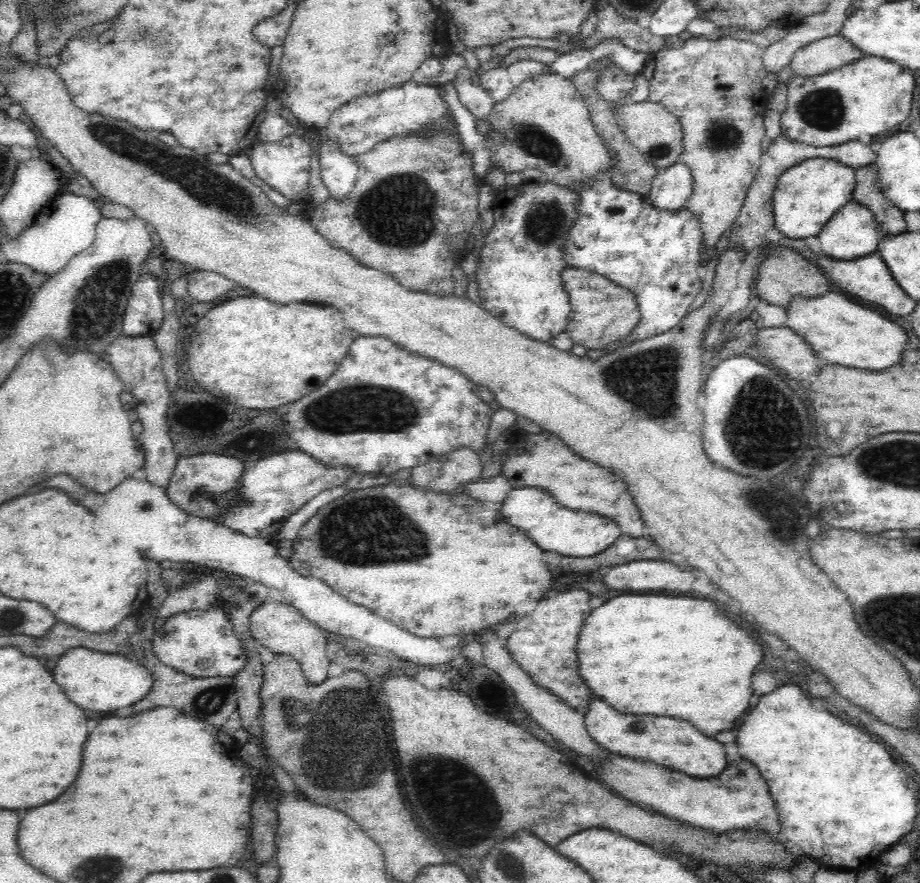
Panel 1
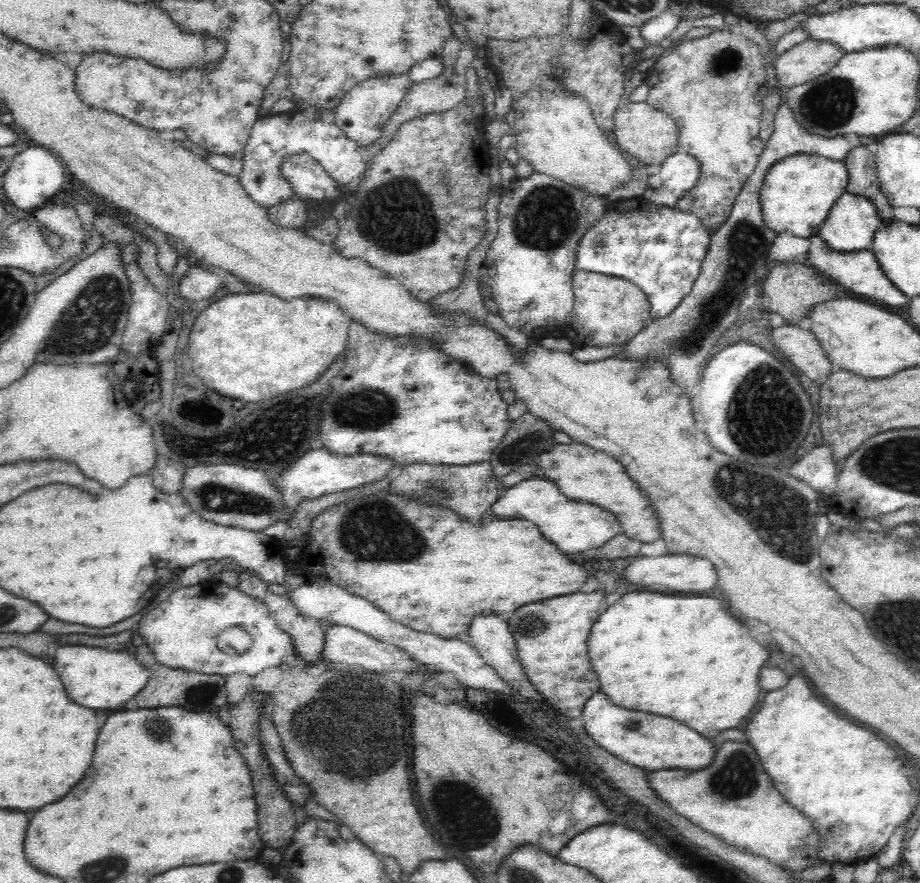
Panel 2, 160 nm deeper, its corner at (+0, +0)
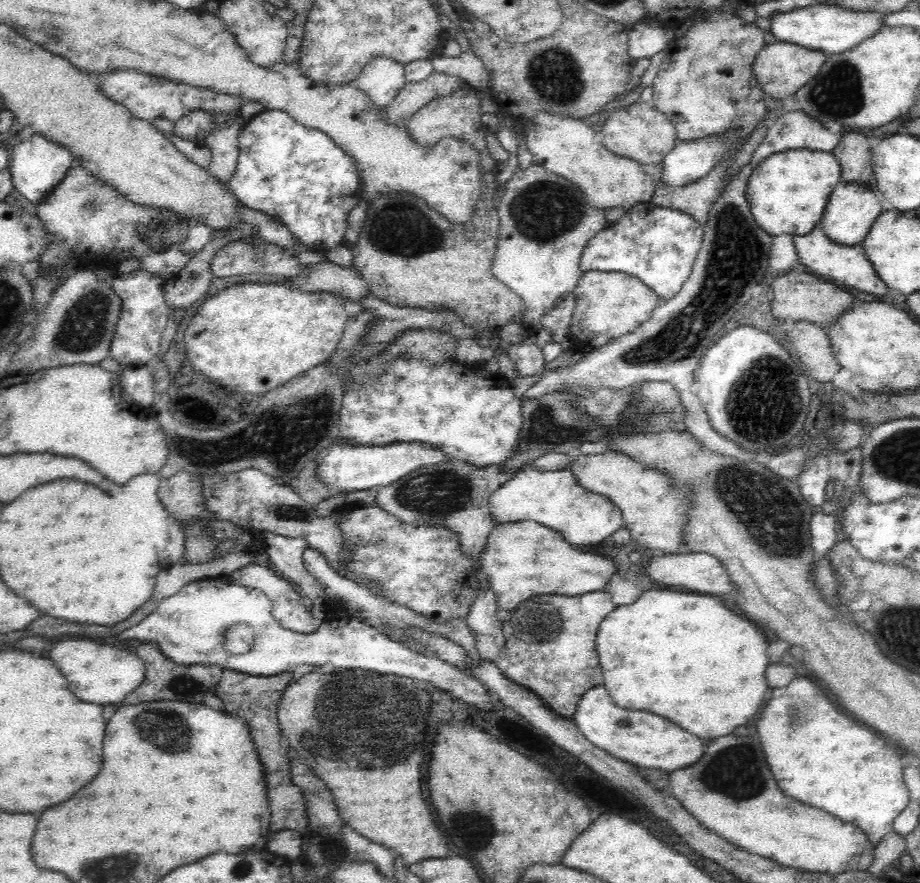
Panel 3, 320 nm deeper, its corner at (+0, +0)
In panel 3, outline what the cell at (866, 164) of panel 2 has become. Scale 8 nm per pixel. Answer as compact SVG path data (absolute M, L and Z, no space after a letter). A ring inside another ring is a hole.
M844 131L841 134L841 144L832 151L838 159L841 172L841 182L867 185L876 183L872 166L872 149L868 144L866 134Z

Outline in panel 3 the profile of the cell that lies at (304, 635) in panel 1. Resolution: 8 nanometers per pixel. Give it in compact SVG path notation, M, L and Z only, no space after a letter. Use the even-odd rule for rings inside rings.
M255 562L248 564L232 574L223 577L230 584L244 586L246 588L260 589L272 603L272 614L284 628L304 635L312 635L316 632L321 621L314 619L314 615L310 612L309 604L301 592L295 590L288 580L280 577L268 564Z

